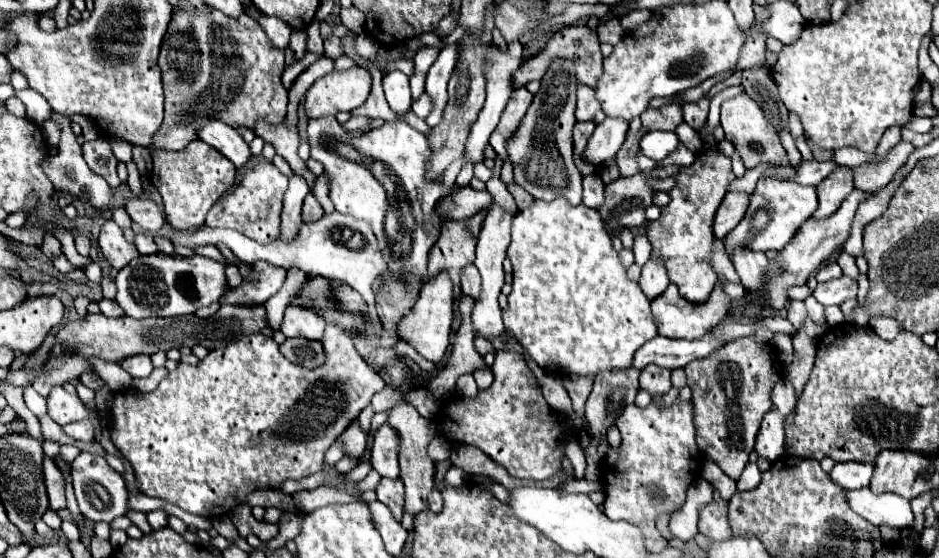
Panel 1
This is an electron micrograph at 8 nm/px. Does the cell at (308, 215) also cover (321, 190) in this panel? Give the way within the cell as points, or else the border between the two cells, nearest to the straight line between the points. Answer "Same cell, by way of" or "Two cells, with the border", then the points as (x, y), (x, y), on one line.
Two cells, with the border (311, 192), (316, 197), (317, 201), (321, 204), (321, 207), (323, 208), (325, 215)

